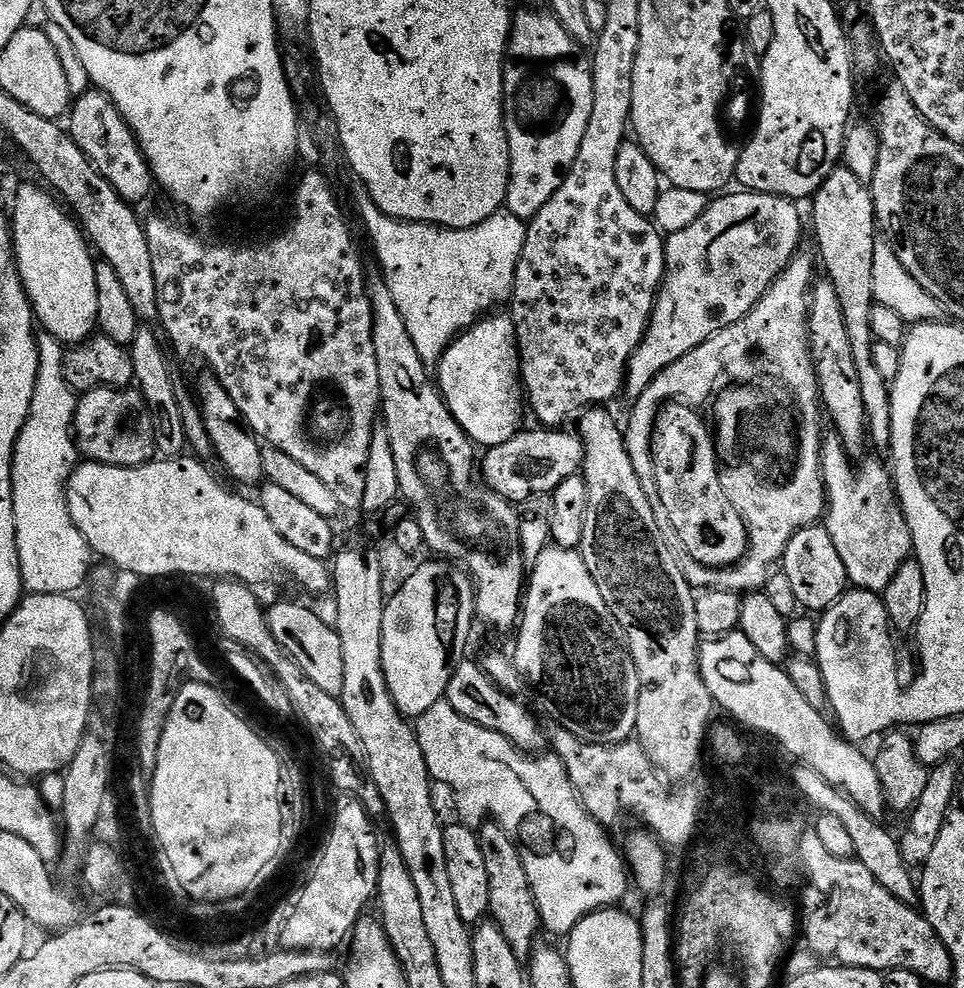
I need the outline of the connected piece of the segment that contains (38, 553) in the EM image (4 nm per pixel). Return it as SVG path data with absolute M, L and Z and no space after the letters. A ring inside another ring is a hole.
M37 335L38 378L28 420L18 434L12 455L12 497L20 573L32 594L76 594L90 580L92 548L70 518L66 502L68 477L78 463L72 423L76 417L77 393L64 377L65 345L50 335Z

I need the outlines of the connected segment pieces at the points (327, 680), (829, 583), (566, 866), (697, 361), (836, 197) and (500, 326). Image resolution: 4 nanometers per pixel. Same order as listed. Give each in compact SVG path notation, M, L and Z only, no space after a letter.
M284 600L273 608L267 609L268 629L278 642L278 646L288 659L300 667L302 674L318 686L318 690L326 690L326 694L339 698L342 694L342 682L346 682L346 661L342 659L342 638L338 638L335 627L328 624L316 612L311 612L304 604L291 604Z
M811 526L800 528L782 550L782 572L790 578L791 589L797 605L812 614L823 614L833 608L849 591L850 585L846 566L830 538L827 527Z
M441 702L430 706L426 714L415 721L416 737L426 758L428 774L437 785L445 784L456 795L456 812L459 823L476 830L491 818L510 834L522 854L522 866L526 866L526 878L534 890L536 905L545 933L554 932L561 938L567 937L591 912L610 908L621 903L620 899L630 888L630 873L623 855L612 845L604 825L599 824L584 809L580 797L555 754L544 754L537 758L519 752L502 734L486 730L458 714L454 706Z
M709 342L698 346L694 350L690 350L690 354L686 354L678 362L674 362L669 368L663 368L654 378L654 382L644 384L642 390L644 393L636 400L636 405L632 408L632 413L628 416L628 425L623 425L625 448L630 456L630 462L634 464L634 470L638 474L638 482L642 482L642 490L646 490L646 494L655 498L658 494L658 486L654 482L654 462L652 461L652 429L656 427L656 416L660 413L660 409L665 402L683 402L689 406L701 406L708 399L713 399L714 393L717 391L720 379L724 375L728 375L732 382L741 384L752 384L753 381L760 382L764 379L764 372L760 368L748 368L755 358L756 352L748 344L716 344L720 342Z
M838 166L818 189L811 204L816 244L828 271L825 272L827 279L832 281L834 290L838 290L838 302L842 302L842 314L846 318L846 334L850 334L850 346L854 350L854 366L858 366L858 378L862 381L868 434L873 445L876 443L887 449L892 443L892 397L889 381L884 380L882 374L878 374L878 366L874 366L874 337L870 326L874 303L874 246L878 243L878 221L872 194L865 181L854 178L848 168Z
M500 314L481 318L467 332L460 333L444 351L444 357L438 361L438 387L444 403L473 445L484 450L502 446L502 442L510 442L510 438L514 438L521 431L523 424L520 423L524 420L524 412L526 416L526 393L520 379L520 348L516 344L516 327L511 315L496 315Z

